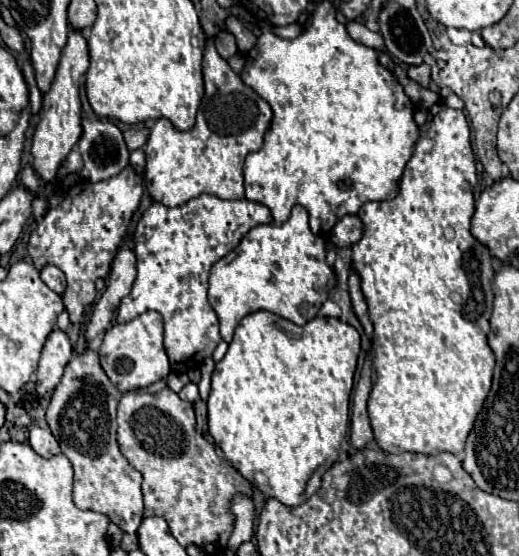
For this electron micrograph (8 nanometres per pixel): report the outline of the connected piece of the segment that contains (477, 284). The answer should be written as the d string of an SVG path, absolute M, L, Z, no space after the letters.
M437 102L429 112L429 120L421 126L421 138L415 148L413 158L407 162L407 168L403 172L401 180L401 190L399 196L393 200L383 200L383 202L365 202L359 208L359 218L363 222L363 236L357 244L351 246L351 266L361 278L361 290L365 294L367 306L369 306L369 318L373 322L373 340L375 340L375 358L373 358L373 368L377 372L373 390L369 396L369 420L371 428L375 432L375 440L381 450L399 454L399 452L419 452L419 454L439 454L439 452L451 452L455 456L461 456L467 434L471 432L477 414L483 408L483 402L489 394L491 388L491 376L493 376L493 366L495 366L495 356L491 348L487 346L487 332L489 332L489 318L493 310L493 288L491 280L495 276L491 268L491 254L483 244L479 244L471 232L471 216L475 212L475 200L473 200L473 186L477 184L477 170L475 170L475 158L471 150L471 132L467 118L463 110L453 110L447 108L443 102Z

